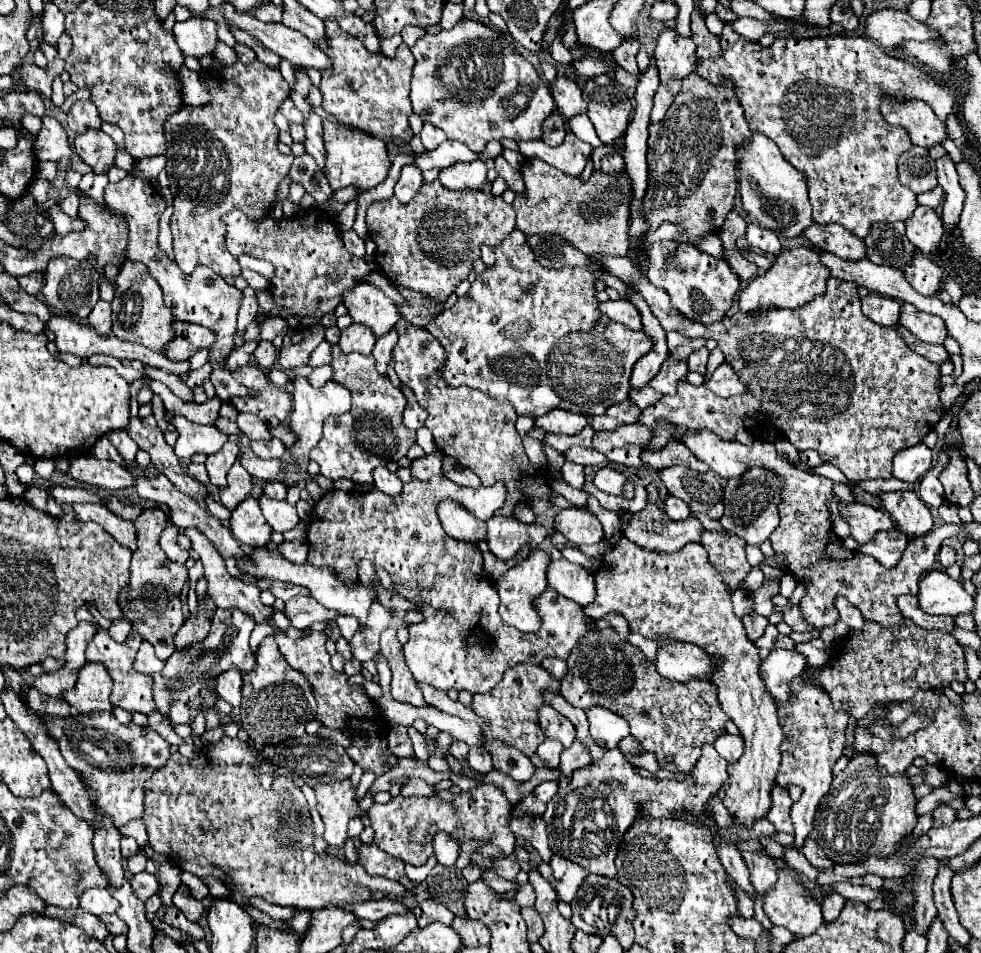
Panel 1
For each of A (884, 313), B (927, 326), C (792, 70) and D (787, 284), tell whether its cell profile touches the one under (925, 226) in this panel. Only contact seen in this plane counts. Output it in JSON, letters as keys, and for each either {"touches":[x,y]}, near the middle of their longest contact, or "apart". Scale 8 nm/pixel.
{"A":"apart","B":"apart","C":{"touches":[912,213]},"D":"apart"}

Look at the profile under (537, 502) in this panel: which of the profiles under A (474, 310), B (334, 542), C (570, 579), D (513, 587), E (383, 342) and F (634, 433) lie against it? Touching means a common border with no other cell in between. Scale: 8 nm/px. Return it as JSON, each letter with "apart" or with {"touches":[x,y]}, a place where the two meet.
{"A":{"touches":[465,385]},"B":{"touches":[505,492]},"C":"apart","D":"apart","E":{"touches":[395,344]},"F":"apart"}

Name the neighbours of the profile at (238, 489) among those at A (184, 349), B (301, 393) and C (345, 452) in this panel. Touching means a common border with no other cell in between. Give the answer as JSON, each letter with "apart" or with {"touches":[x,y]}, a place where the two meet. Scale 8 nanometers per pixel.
{"A":"apart","B":"apart","C":"apart"}

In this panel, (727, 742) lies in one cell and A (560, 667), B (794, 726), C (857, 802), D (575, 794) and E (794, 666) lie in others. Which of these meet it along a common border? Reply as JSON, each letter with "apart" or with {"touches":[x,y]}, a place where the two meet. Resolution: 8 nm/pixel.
{"A":"apart","B":"apart","C":"apart","D":{"touches":[720,754]},"E":"apart"}

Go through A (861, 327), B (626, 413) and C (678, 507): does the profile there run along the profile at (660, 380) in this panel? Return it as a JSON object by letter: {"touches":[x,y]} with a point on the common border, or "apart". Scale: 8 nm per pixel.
{"A":{"touches":[676,389]},"B":"apart","C":"apart"}

